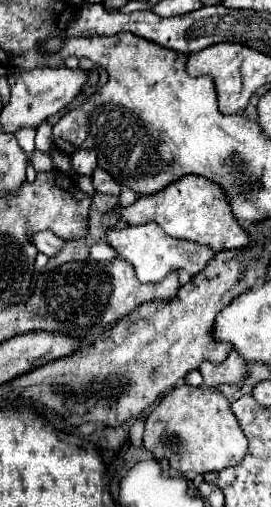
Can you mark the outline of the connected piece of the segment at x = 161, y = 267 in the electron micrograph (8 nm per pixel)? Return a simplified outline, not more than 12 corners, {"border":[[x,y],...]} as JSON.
{"border":[[153,222],[109,230],[141,282],[195,276],[211,248],[167,236]]}

